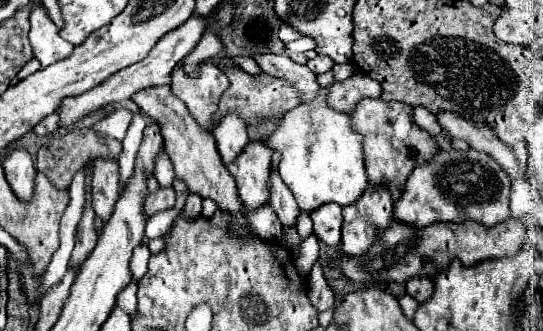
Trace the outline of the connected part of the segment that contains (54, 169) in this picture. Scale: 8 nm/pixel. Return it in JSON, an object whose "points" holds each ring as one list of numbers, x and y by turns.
{"points":[[73,128,69,130,65,136,53,136,45,146,39,148,37,152,37,170,43,172,55,188,59,190,67,190,75,172,81,170,81,166,85,166,87,158,113,158,117,160,121,154,121,142,113,140,113,138,101,138,97,132,93,132,93,128]]}

